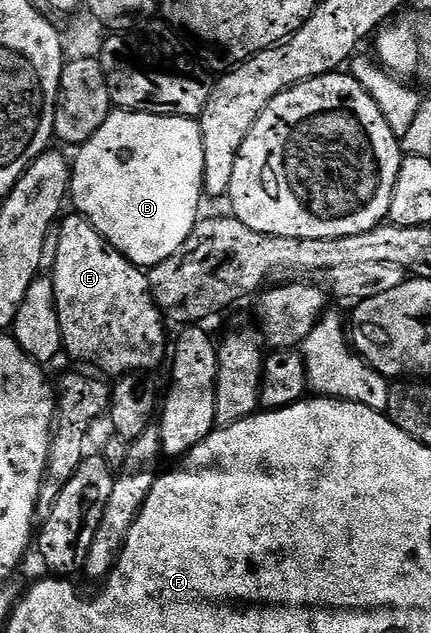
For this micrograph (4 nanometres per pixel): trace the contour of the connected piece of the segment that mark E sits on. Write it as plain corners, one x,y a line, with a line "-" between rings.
70,215
58,221
57,262
49,273
61,326
62,351
75,360
96,364
100,373
111,378
150,373
150,368
168,359
169,336
167,340
168,325
155,303
148,273
130,264
86,218

